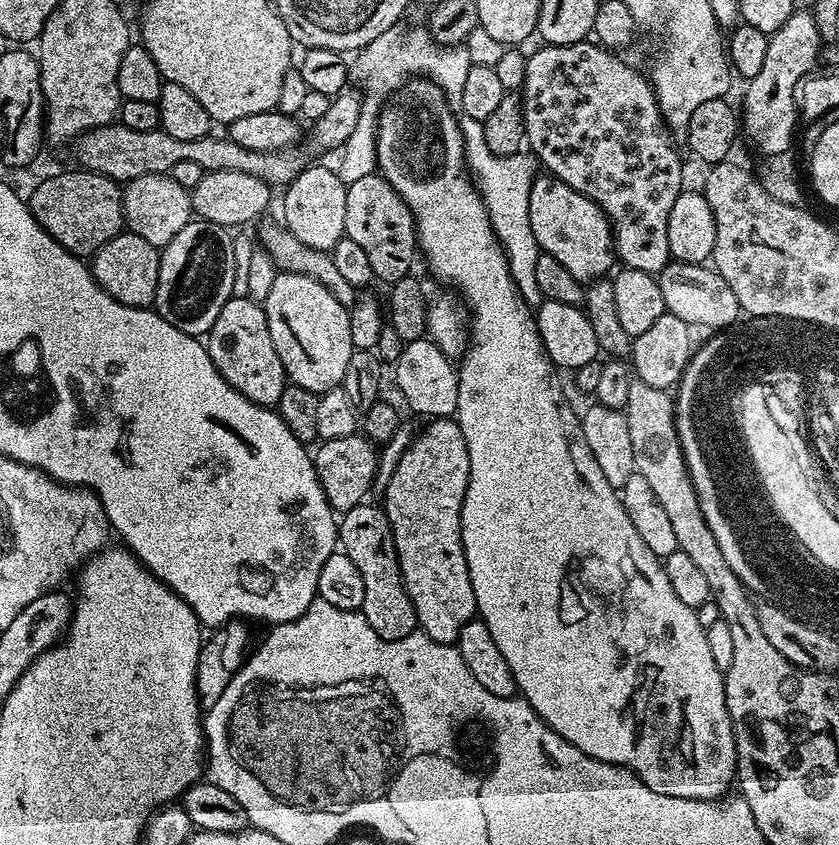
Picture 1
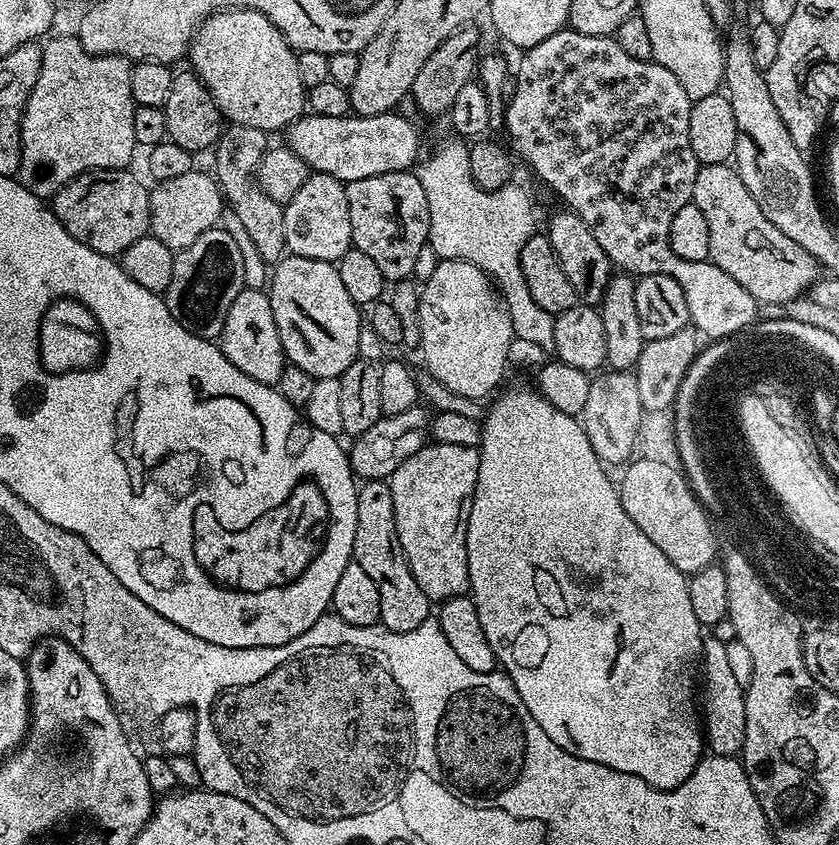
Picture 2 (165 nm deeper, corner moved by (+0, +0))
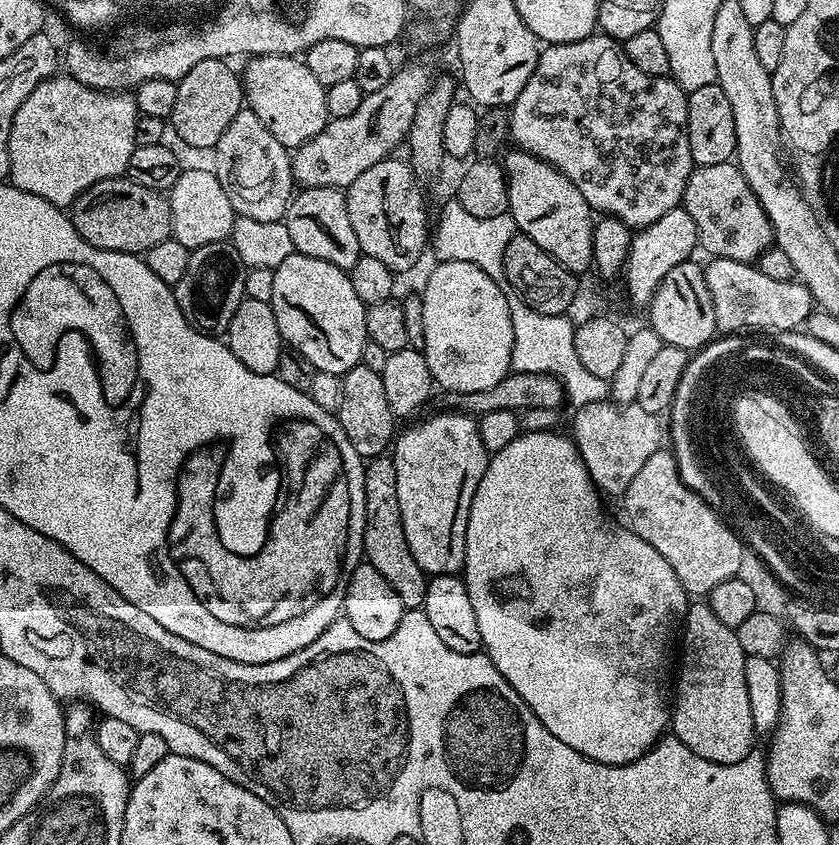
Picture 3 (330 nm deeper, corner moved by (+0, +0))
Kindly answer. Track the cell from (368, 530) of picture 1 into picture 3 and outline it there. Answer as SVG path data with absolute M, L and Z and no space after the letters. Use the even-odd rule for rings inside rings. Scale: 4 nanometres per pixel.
M388 454L373 456L364 466L363 559L370 566L374 566L374 570L378 570L378 574L382 574L382 578L386 578L386 582L390 582L391 588L394 589L394 594L398 594L398 598L402 598L402 606L406 610L424 607L429 577L418 566L418 562L414 562L414 554L410 554L410 545L406 543L406 530L402 530L402 510L398 506L398 474L394 470L394 462L391 455Z

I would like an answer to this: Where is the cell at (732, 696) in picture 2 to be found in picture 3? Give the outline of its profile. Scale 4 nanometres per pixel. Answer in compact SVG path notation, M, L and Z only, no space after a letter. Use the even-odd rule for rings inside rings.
M692 602L682 621L682 640L683 636L684 657L670 704L671 735L706 762L742 762L754 751L752 739L757 739L758 733L746 694L746 657L735 631L724 625L706 602Z

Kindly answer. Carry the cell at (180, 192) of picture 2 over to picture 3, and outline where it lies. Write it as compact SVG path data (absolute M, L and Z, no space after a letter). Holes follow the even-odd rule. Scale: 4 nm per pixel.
M185 167L178 182L174 182L172 191L167 193L167 198L172 223L171 239L182 242L182 246L191 250L210 242L227 241L231 237L237 215L230 206L230 198L226 198L226 190L222 190L222 182L218 182L215 171Z

